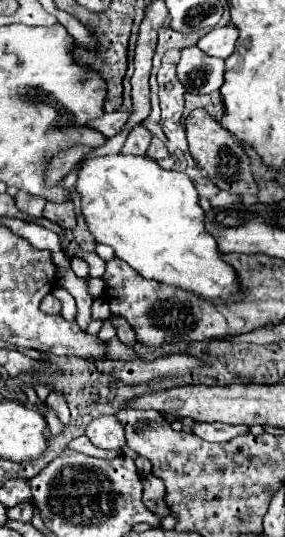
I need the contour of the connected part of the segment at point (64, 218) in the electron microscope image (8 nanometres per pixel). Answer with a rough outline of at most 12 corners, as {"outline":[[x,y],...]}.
{"outline":[[71,201],[61,205],[47,203],[45,219],[63,229],[77,227]]}

